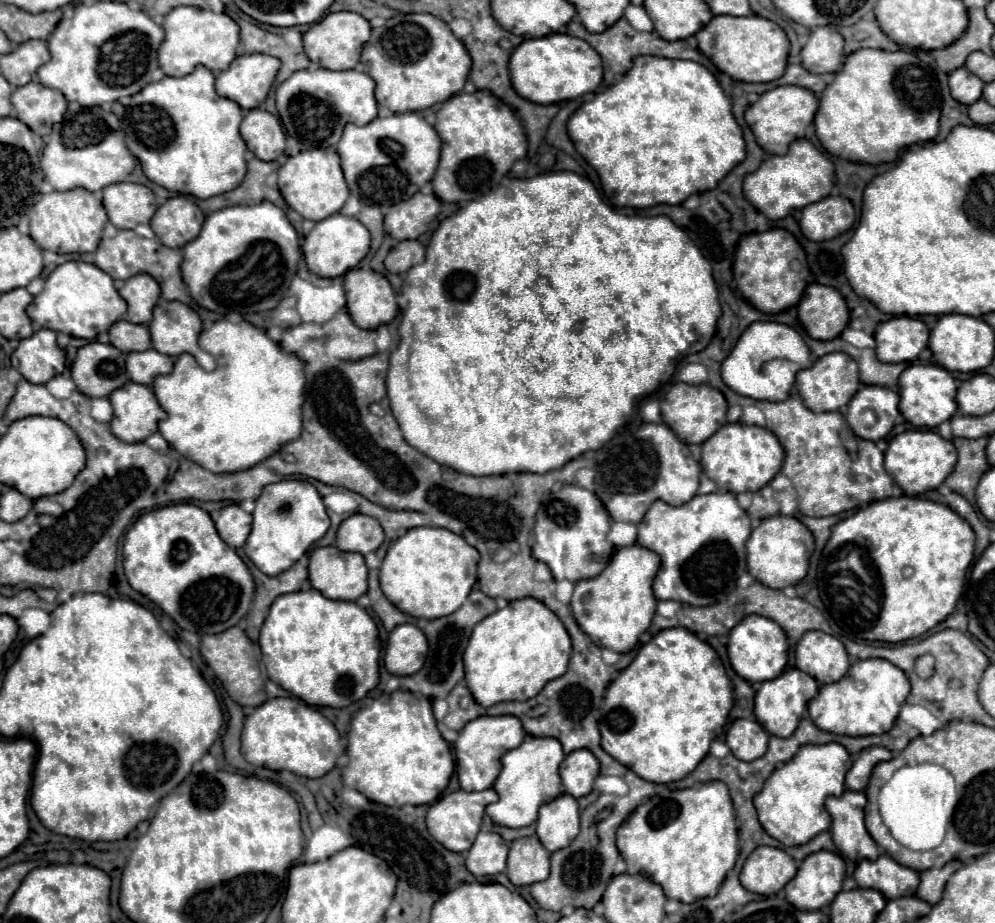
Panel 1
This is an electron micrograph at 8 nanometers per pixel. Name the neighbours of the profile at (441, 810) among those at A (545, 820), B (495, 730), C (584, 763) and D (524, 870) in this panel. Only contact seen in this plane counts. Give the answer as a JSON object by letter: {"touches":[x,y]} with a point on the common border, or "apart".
{"A":"apart","B":{"touches":[475,790]},"C":"apart","D":"apart"}

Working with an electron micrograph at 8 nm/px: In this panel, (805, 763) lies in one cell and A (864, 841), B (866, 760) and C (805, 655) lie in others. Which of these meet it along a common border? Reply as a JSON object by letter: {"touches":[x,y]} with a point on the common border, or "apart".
{"A":{"touches":[828,811]},"B":{"touches":[847,772]},"C":"apart"}

